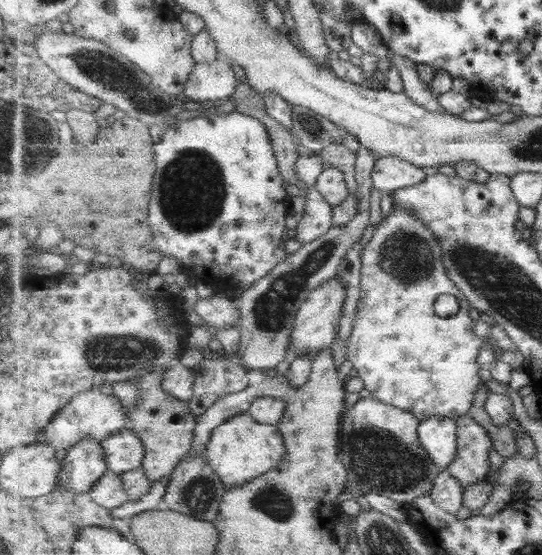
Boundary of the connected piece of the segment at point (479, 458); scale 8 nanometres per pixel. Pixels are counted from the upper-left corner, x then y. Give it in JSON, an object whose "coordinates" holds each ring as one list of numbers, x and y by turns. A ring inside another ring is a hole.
{"coordinates":[[461,416,456,423,458,424,457,456,446,470,466,489,469,485,487,479,492,441,486,437,484,427,478,425,472,417]]}

